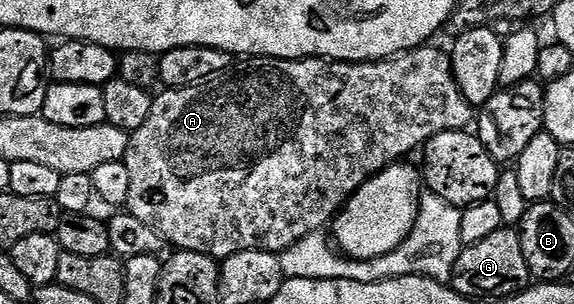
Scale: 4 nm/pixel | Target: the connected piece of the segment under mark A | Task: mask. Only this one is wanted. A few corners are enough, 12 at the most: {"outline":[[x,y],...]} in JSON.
{"outline":[[425,43],[157,92],[127,212],[277,255],[474,107]]}

